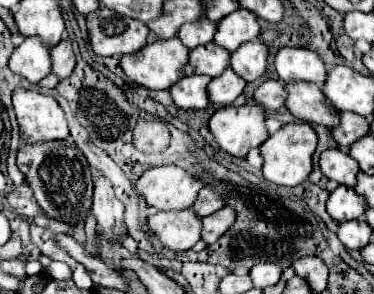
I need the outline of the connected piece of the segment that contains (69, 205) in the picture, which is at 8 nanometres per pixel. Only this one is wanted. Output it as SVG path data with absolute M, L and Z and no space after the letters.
M71 138L53 140L47 144L21 144L17 152L17 168L25 174L27 184L33 188L37 204L45 216L69 226L85 222L87 214L91 212L93 198L91 168Z

